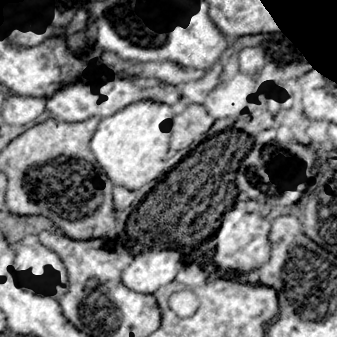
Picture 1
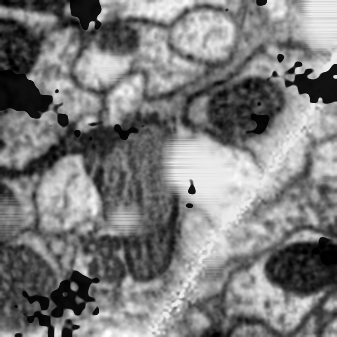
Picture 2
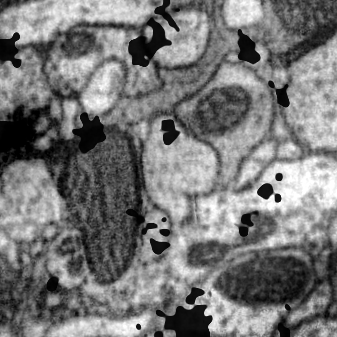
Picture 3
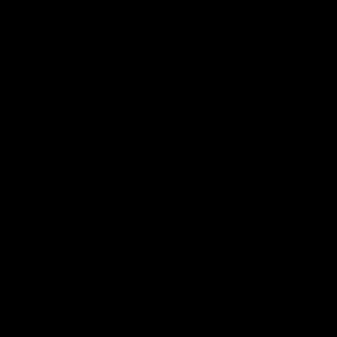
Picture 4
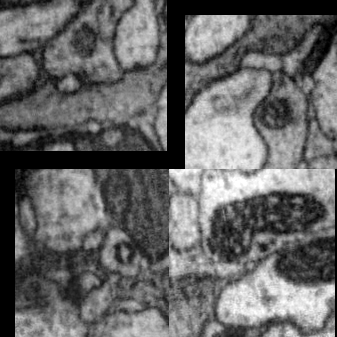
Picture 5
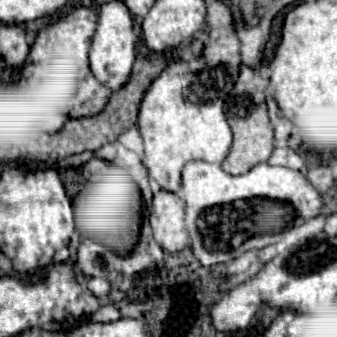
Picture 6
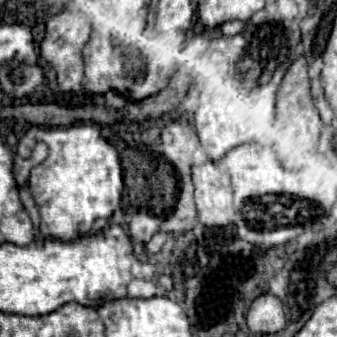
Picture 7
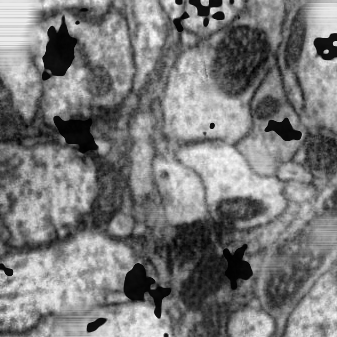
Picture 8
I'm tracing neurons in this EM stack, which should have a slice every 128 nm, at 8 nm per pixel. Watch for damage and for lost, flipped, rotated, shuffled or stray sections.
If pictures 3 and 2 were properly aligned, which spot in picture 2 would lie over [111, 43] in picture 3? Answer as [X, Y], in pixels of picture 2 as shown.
[144, 37]

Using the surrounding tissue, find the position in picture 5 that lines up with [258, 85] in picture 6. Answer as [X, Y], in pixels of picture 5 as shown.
[298, 96]

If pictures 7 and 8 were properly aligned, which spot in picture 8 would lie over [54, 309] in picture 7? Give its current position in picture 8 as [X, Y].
[30, 323]

